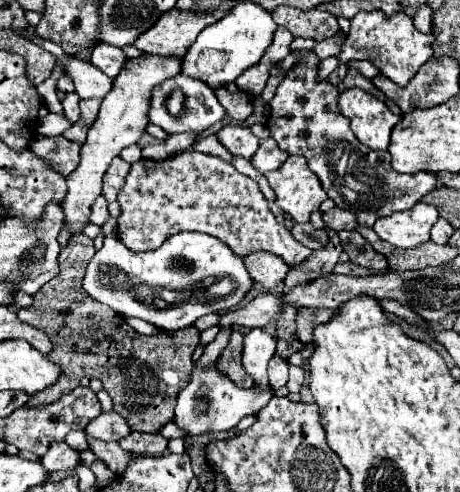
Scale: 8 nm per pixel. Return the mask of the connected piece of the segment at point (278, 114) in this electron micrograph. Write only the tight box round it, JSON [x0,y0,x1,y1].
[267,50,437,226]

